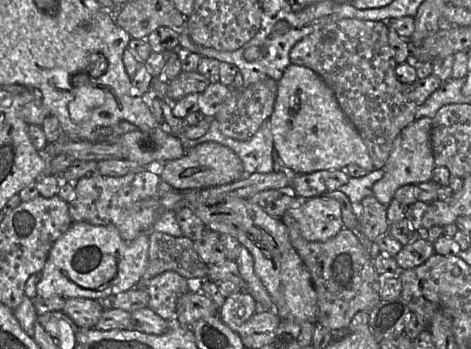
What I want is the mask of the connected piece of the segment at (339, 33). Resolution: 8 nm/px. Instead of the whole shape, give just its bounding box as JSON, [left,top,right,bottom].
[289,18,444,169]

